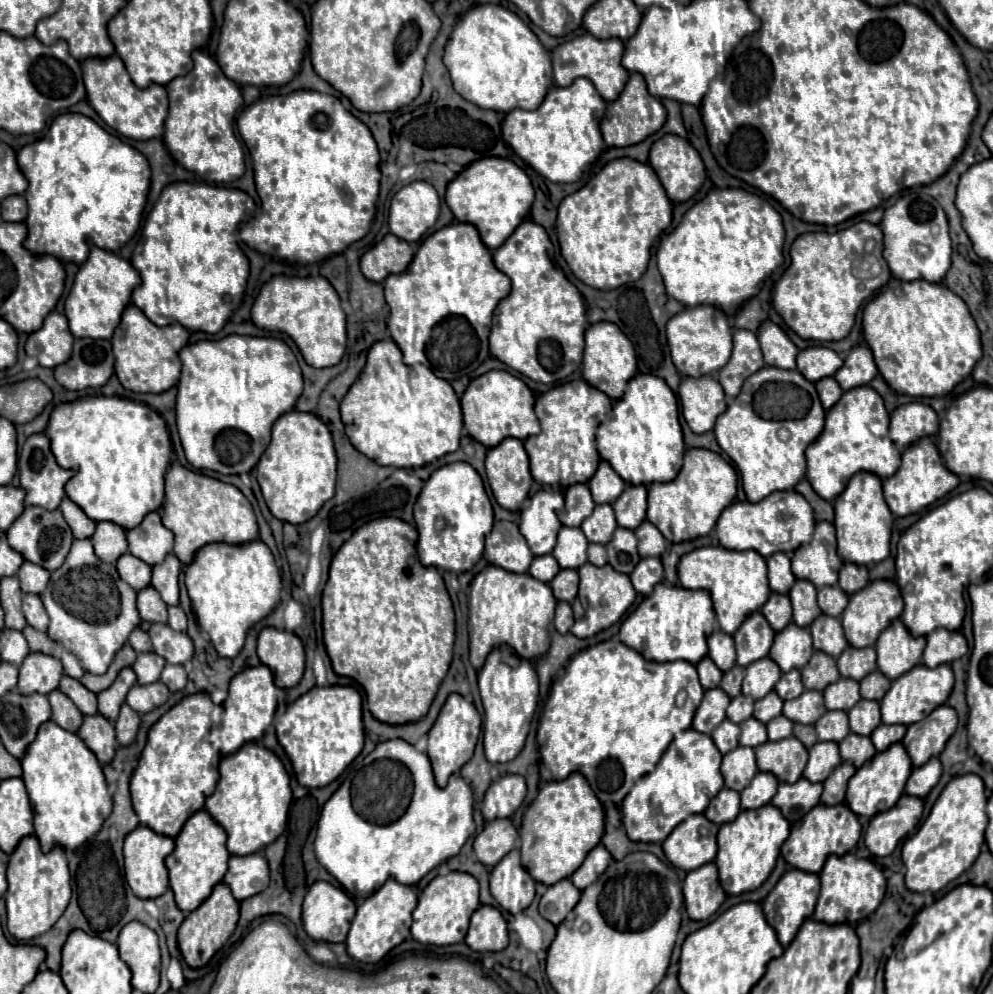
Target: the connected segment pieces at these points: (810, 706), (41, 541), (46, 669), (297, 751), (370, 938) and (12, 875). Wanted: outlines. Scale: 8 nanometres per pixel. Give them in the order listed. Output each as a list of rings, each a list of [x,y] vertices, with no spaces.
[[[805,690],[799,698],[783,704],[783,716],[799,724],[815,724],[825,712],[827,708],[823,704],[823,694],[817,690]]]
[[[27,506],[25,512],[7,530],[7,540],[9,540],[9,546],[17,550],[25,560],[53,572],[65,562],[65,556],[73,542],[73,534],[69,532],[69,526],[59,510],[49,512],[39,506]]]
[[[35,652],[35,654],[29,654],[19,666],[17,690],[23,696],[35,694],[35,692],[49,694],[57,690],[61,676],[63,676],[63,668],[57,658]]]
[[[315,686],[287,708],[275,730],[279,744],[293,764],[297,782],[307,788],[323,788],[339,778],[363,750],[361,694],[353,686]]]
[[[387,880],[375,894],[371,894],[359,908],[351,922],[351,930],[347,934],[347,954],[359,962],[375,964],[379,962],[389,950],[399,946],[411,928],[411,912],[417,906],[417,894],[411,886],[399,884],[395,880]]]
[[[27,836],[19,842],[19,850],[15,848],[13,858],[9,856],[7,863],[8,888],[5,893],[7,910],[7,930],[15,940],[31,940],[35,936],[45,934],[65,912],[71,898],[71,882],[69,882],[67,858],[61,848],[53,848],[51,852],[41,852],[39,840],[35,836]]]

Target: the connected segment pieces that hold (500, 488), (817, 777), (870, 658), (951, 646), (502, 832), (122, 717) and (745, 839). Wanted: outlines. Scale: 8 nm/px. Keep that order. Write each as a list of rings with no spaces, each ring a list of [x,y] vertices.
[[[505,438],[487,452],[485,466],[497,504],[505,510],[517,512],[533,484],[523,442],[517,438]]]
[[[817,742],[809,750],[809,762],[805,766],[803,776],[809,782],[825,782],[827,776],[833,772],[833,768],[837,768],[837,764],[841,764],[837,744],[833,744],[833,742]]]
[[[849,646],[839,658],[837,658],[837,666],[843,678],[853,678],[853,680],[861,680],[865,678],[869,672],[877,670],[875,664],[875,648],[853,648]]]
[[[937,628],[927,636],[927,646],[923,652],[923,664],[935,668],[937,664],[951,664],[953,660],[967,654],[967,642],[961,632],[949,632]]]
[[[499,818],[485,824],[483,832],[473,842],[473,850],[481,864],[495,866],[507,852],[513,850],[515,840],[517,840],[517,830],[511,824],[511,820]]]
[[[127,704],[121,706],[119,718],[115,722],[115,730],[117,730],[117,742],[121,746],[131,746],[135,742],[137,730],[141,724],[141,716],[137,712],[133,712]]]
[[[773,804],[761,806],[757,810],[741,810],[735,822],[723,824],[717,834],[719,852],[715,858],[723,890],[731,896],[757,890],[775,868],[779,848],[787,840],[787,836],[789,836],[789,822],[783,818],[781,810],[775,808]]]

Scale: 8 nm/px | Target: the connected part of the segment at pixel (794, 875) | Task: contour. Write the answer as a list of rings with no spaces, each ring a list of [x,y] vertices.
[[[789,870],[781,876],[781,880],[775,884],[775,888],[769,892],[769,896],[763,900],[761,906],[763,906],[765,918],[773,926],[773,930],[777,932],[777,938],[779,938],[783,948],[787,948],[791,944],[791,940],[797,934],[803,920],[813,916],[817,896],[819,896],[819,876],[817,874],[809,874],[809,872],[801,872],[801,870]]]

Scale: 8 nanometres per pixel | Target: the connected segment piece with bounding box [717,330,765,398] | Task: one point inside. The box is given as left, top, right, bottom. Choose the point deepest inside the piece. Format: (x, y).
(747, 357)

